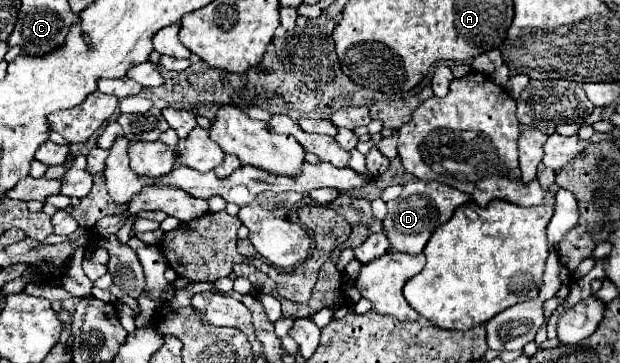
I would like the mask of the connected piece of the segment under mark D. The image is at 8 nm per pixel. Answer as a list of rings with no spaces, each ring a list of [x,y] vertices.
[[[410,181],[404,185],[402,195],[396,201],[388,203],[388,217],[384,219],[384,233],[390,239],[392,247],[396,251],[404,251],[410,255],[418,255],[422,253],[424,245],[428,243],[430,235],[444,225],[454,211],[464,205],[466,201],[470,201],[468,195],[464,195],[462,191],[456,191],[454,187],[442,185],[442,183],[424,183],[424,181]]]

